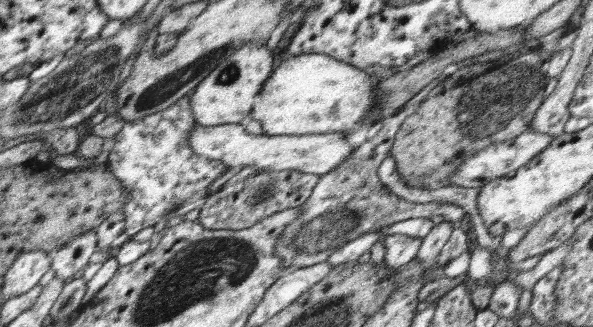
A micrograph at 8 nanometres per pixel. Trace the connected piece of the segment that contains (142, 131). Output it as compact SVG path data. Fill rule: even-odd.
M185 96L165 110L149 114L145 118L126 121L122 129L114 136L115 144L109 151L107 168L110 177L121 183L126 192L126 202L123 210L124 229L111 244L115 251L117 251L117 246L127 242L140 230L153 227L161 221L166 222L171 216L175 216L171 212L175 212L181 207L186 198L214 182L215 178L223 174L224 168L227 168L220 161L199 156L191 150L188 138L195 123L197 122L191 110L191 97L187 98Z

